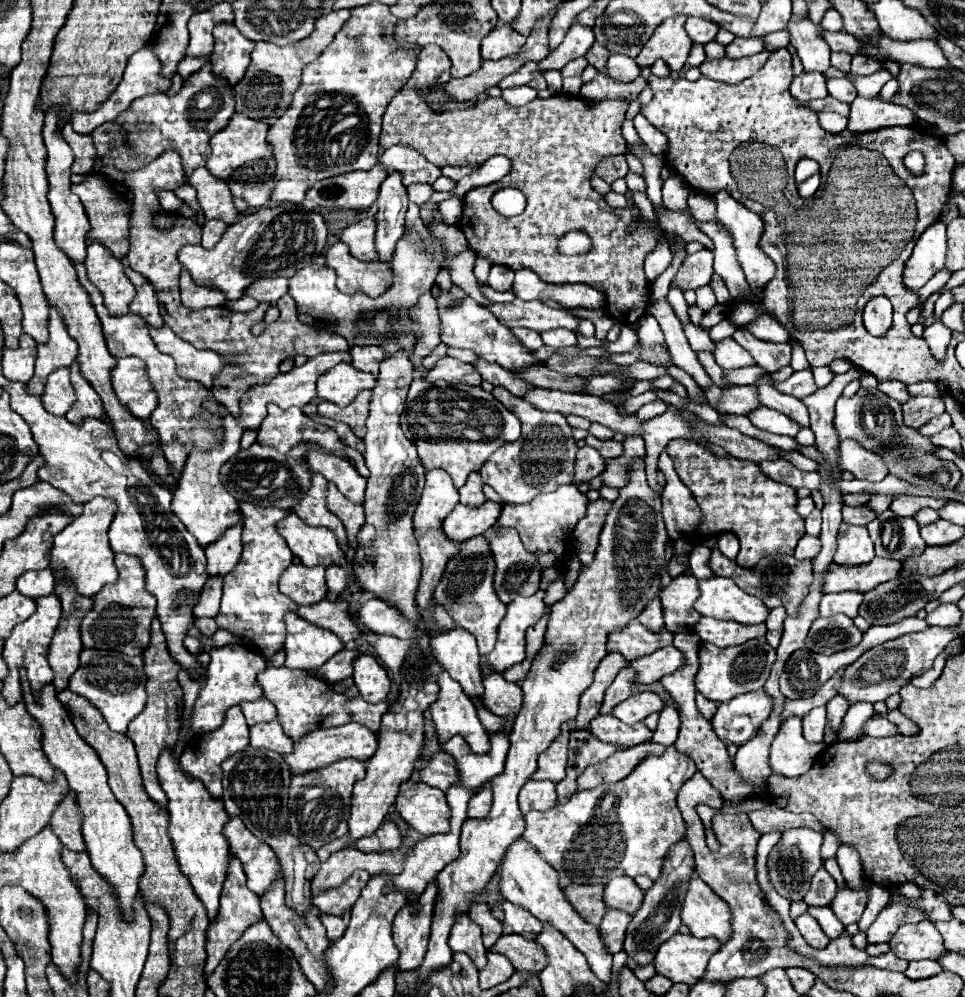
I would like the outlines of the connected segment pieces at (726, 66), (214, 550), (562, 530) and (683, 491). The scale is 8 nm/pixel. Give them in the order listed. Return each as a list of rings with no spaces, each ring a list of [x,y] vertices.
[[[765,50],[761,54],[755,54],[751,58],[739,58],[739,60],[731,60],[731,58],[719,58],[719,60],[705,60],[699,70],[703,72],[703,76],[717,80],[717,82],[725,82],[725,84],[735,84],[741,82],[749,76],[753,76],[771,56],[771,50]]]
[[[239,520],[231,528],[227,528],[217,542],[213,542],[205,548],[209,576],[227,576],[237,566],[237,560],[243,552],[241,528],[243,528],[243,520]]]
[[[565,484],[549,494],[539,494],[527,504],[505,504],[501,510],[501,520],[497,524],[511,526],[519,530],[519,536],[529,550],[541,550],[541,566],[557,567],[557,560],[563,560],[567,549],[567,538],[573,534],[575,524],[585,516],[587,508],[585,494],[579,492],[575,484]]]
[[[663,450],[659,456],[658,469],[667,478],[667,484],[661,494],[661,512],[665,518],[669,538],[675,540],[683,534],[693,532],[693,524],[697,524],[697,520],[701,518],[701,512],[699,512],[697,502],[693,500],[689,488],[679,480],[679,476],[673,468],[673,460],[669,458],[667,450]]]

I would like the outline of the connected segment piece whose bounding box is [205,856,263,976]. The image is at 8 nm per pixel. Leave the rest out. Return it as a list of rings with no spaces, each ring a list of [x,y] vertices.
[[[231,856],[229,860],[229,876],[225,880],[225,888],[221,890],[221,908],[217,914],[217,924],[209,924],[207,932],[207,964],[205,964],[205,974],[213,974],[213,970],[219,966],[231,944],[249,928],[249,924],[255,924],[263,918],[263,912],[259,908],[259,896],[251,892],[245,884],[245,872],[241,868],[241,862]]]

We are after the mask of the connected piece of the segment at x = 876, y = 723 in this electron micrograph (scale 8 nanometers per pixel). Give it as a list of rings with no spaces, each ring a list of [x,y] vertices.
[[[873,716],[867,720],[863,734],[867,736],[875,736],[875,738],[883,738],[883,736],[897,736],[899,730],[893,722],[889,722],[885,716]]]

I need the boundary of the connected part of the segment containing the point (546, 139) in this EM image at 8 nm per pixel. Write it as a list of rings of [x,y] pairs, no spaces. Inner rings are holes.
[[[407,86],[395,94],[395,98],[389,102],[389,106],[383,114],[383,132],[381,132],[379,144],[381,144],[381,148],[391,148],[391,146],[415,148],[419,154],[423,154],[429,162],[433,162],[437,166],[465,164],[465,162],[483,164],[487,158],[491,158],[495,154],[505,154],[507,158],[511,158],[513,168],[501,182],[495,182],[495,184],[489,184],[483,188],[475,188],[469,194],[465,194],[465,198],[463,198],[465,200],[463,218],[457,226],[467,236],[469,248],[475,250],[479,256],[487,258],[491,264],[503,264],[513,270],[529,268],[543,282],[589,284],[605,294],[607,312],[611,318],[615,318],[623,326],[633,326],[647,314],[647,302],[649,302],[649,282],[643,274],[643,260],[647,258],[647,254],[651,254],[655,250],[657,242],[667,240],[669,244],[673,244],[675,238],[671,234],[665,234],[661,228],[651,226],[641,216],[639,208],[635,208],[635,210],[631,206],[617,208],[617,210],[609,208],[607,202],[603,200],[603,196],[599,192],[595,192],[593,186],[589,184],[593,168],[597,166],[599,160],[627,152],[625,140],[621,136],[621,124],[625,121],[627,107],[628,103],[625,100],[587,102],[583,98],[573,98],[569,94],[557,94],[547,100],[535,98],[529,104],[515,108],[515,106],[509,106],[503,98],[487,96],[483,102],[479,100],[469,108],[437,114],[427,106],[427,102],[423,98],[423,88]],[[507,186],[519,188],[527,198],[525,212],[519,216],[513,216],[513,218],[499,216],[499,212],[495,212],[495,208],[491,206],[491,196],[497,190],[507,188]],[[569,230],[583,230],[591,236],[593,248],[589,254],[561,256],[557,252],[559,236]]]

